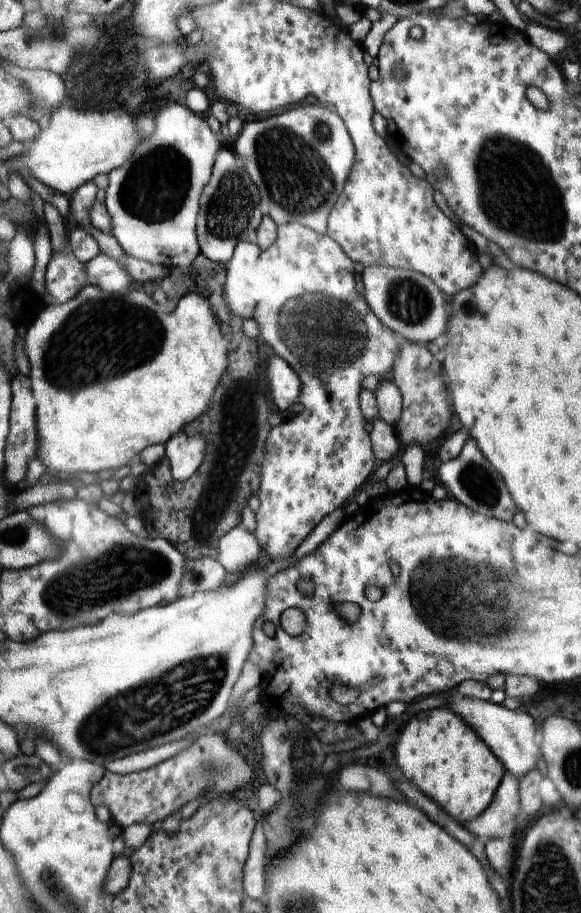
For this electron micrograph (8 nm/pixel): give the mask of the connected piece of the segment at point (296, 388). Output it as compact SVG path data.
M270 353L270 366L268 366L269 386L272 386L272 396L278 408L288 410L292 404L299 402L301 393L301 380L291 366L276 354Z

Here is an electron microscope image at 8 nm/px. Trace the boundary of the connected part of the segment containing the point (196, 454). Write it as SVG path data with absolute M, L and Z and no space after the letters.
M192 428L188 431L182 430L164 444L165 457L174 480L188 480L202 464L206 444L200 436L188 434L192 434Z

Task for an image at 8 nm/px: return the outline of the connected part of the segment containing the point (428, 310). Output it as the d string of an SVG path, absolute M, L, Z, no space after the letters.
M370 265L361 273L365 301L380 322L411 343L426 345L438 340L448 326L448 306L439 288L427 276L401 269Z

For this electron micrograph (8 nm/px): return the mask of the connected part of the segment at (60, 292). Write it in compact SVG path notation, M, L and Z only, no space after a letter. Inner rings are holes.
M69 246L67 252L52 255L45 273L45 290L57 305L68 302L85 284L84 267Z

